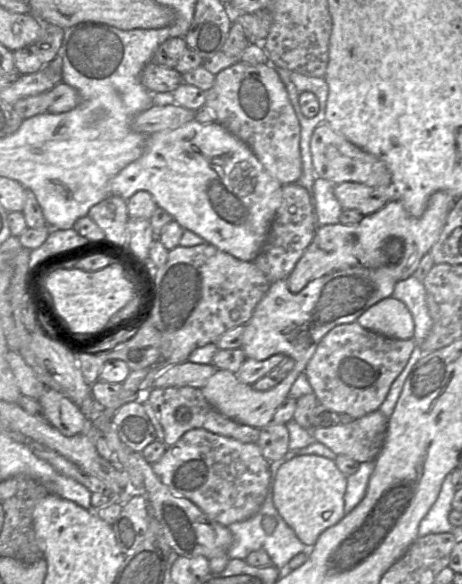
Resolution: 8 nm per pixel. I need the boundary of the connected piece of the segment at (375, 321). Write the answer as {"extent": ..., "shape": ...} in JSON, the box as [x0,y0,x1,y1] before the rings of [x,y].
{"extent":[356,297,414,339],"shape":[[[393,297],[371,306],[356,322],[367,330],[390,338],[412,339],[414,336],[414,321],[410,311],[402,301]]]}

